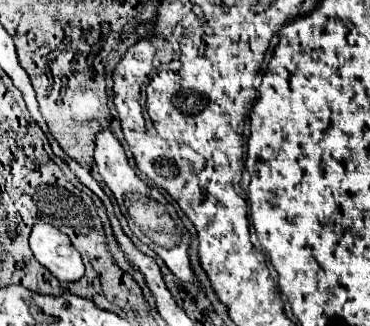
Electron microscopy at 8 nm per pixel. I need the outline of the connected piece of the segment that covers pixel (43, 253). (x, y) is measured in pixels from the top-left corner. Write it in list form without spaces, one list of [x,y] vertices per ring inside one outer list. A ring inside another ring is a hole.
[[[35,223],[29,237],[35,259],[47,267],[59,281],[79,281],[85,273],[79,251],[71,245],[69,237],[47,223]]]

